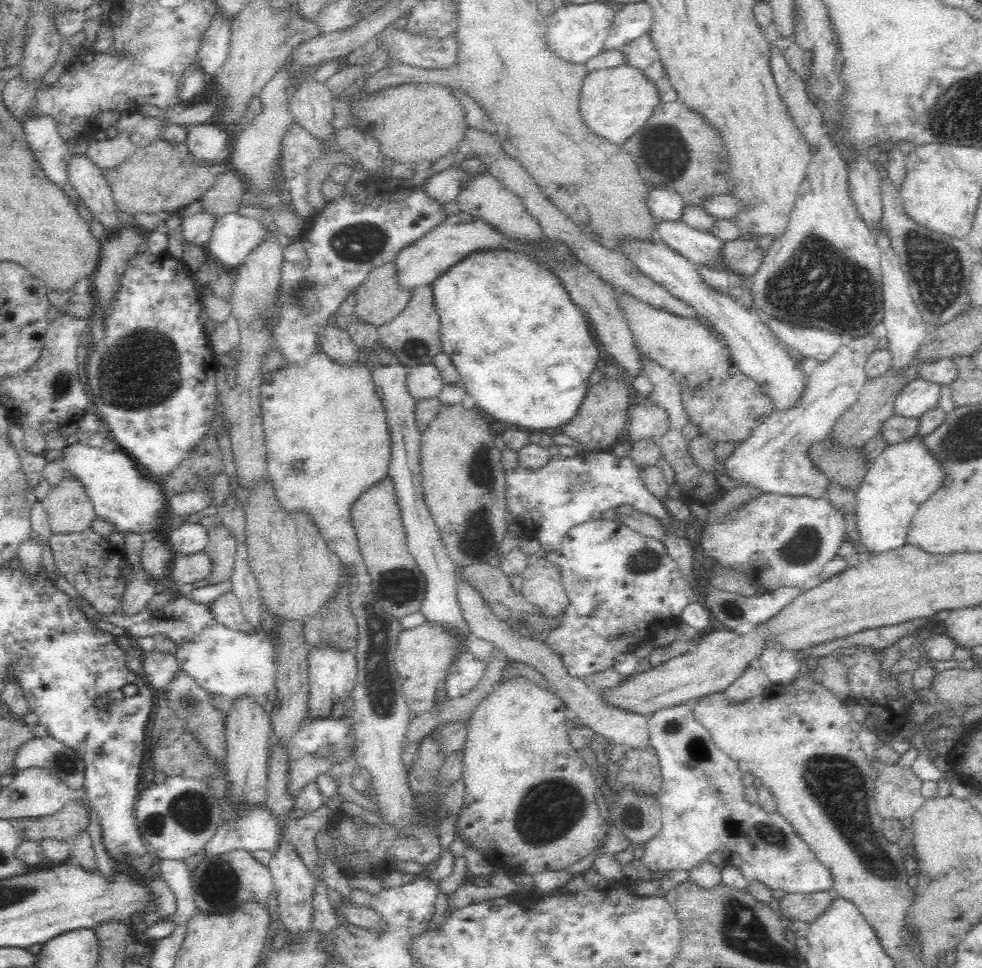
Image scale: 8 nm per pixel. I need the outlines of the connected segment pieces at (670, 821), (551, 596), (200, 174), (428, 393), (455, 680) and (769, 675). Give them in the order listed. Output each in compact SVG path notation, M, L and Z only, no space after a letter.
M683 705L654 711L647 719L649 745L656 749L660 759L663 786L658 796L661 808L662 830L651 838L641 851L641 858L635 860L639 876L659 876L672 870L689 871L708 854L720 850L726 861L738 854L740 872L747 882L758 879L772 890L783 890L790 894L810 894L821 890L833 890L832 871L818 860L811 845L800 836L798 829L780 811L768 811L760 803L751 803L744 797L744 784L735 760L724 754L712 740L712 735L694 717L693 711Z
M535 558L528 562L521 575L522 598L532 604L539 615L558 620L569 603L559 569L549 560Z
M156 137L147 145L136 147L131 155L128 155L124 160L115 167L103 168L104 176L110 187L113 203L118 210L126 212L130 215L155 214L164 218L171 213L176 213L178 210L193 208L201 196L216 184L219 174L214 172L214 168L218 168L218 172L223 173L230 168L229 161L224 156L224 164L221 164L221 159L204 159L198 158L190 152L186 140L176 141L172 143L163 137Z
M433 362L407 367L406 386L416 401L438 395L444 385L442 373Z
M469 650L464 651L449 668L445 680L446 699L464 696L474 690L484 671L484 662Z
M768 648L759 659L759 668L770 684L791 686L800 674L800 662L791 652L783 648Z

